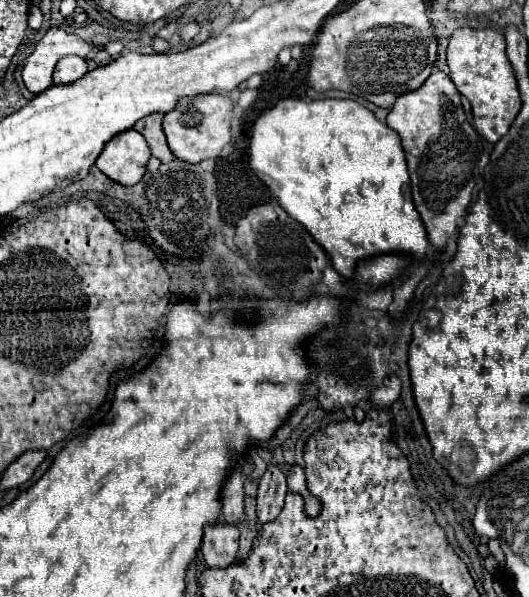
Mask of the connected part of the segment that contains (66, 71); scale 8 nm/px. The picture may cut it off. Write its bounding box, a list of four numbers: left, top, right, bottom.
[53,55,87,85]

